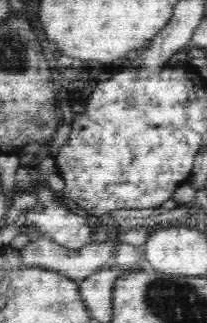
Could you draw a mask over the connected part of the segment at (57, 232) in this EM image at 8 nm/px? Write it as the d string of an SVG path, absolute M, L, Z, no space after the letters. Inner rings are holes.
M49 187L43 191L35 190L35 195L43 208L43 213L34 210L25 211L22 215L26 219L25 225L31 224L41 231L47 238L67 249L79 249L91 244L91 233L94 229L90 225L92 219L87 215L69 211L53 196Z

